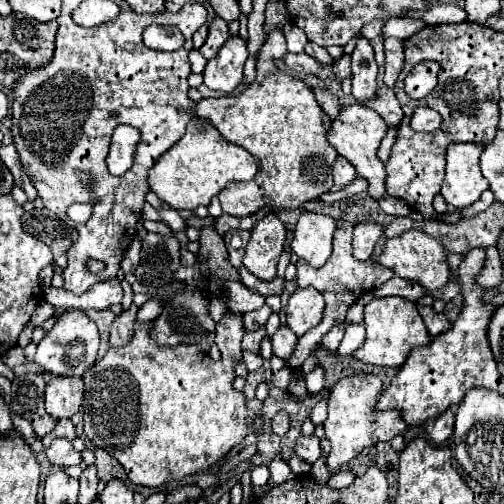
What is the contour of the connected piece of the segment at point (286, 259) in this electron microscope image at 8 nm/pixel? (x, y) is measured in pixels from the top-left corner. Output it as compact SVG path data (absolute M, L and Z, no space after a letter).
M288 229L288 233L286 233L286 240L284 243L284 251L280 256L277 266L277 275L282 278L284 278L286 267L290 263L290 244L292 242L292 237L294 237L294 229Z

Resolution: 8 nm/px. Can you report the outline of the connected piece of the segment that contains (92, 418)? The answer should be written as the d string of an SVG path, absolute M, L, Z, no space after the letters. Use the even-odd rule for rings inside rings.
M226 313L224 319L222 319L216 325L216 338L215 344L219 347L222 354L222 361L212 361L208 353L204 353L200 347L196 345L190 345L190 343L180 343L180 345L158 345L152 341L150 337L150 331L152 331L152 323L136 323L136 329L134 329L134 337L128 345L124 347L114 347L110 349L104 359L100 359L92 369L88 369L88 373L84 373L84 387L86 387L86 393L84 393L84 401L82 401L82 407L84 407L84 433L86 437L100 449L108 451L126 471L128 479L134 483L134 485L144 485L144 487L160 487L168 481L178 481L186 475L198 475L202 471L208 471L212 465L216 465L222 457L228 455L228 451L232 447L236 447L238 443L244 441L244 437L248 435L248 421L246 421L246 397L244 393L236 391L232 387L232 381L236 377L234 373L234 361L240 361L242 359L242 349L240 349L240 341L244 337L244 327L242 327L242 315L236 315L236 313Z

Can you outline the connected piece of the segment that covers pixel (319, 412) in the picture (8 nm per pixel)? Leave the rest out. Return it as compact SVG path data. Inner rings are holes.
M328 390L327 395L312 409L312 413L310 413L310 419L312 419L312 423L316 425L316 427L320 427L327 418L327 401L330 396L331 391Z

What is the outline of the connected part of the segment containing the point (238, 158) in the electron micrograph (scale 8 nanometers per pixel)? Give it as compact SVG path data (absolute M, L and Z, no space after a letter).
M194 117L186 125L184 137L164 153L156 165L148 171L150 189L174 209L194 211L200 205L208 205L232 181L250 181L258 171L254 157L244 149L228 143L218 129L204 117Z

